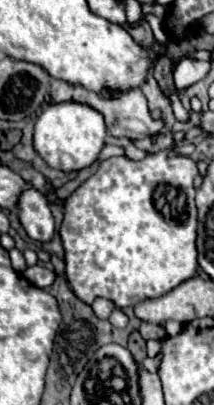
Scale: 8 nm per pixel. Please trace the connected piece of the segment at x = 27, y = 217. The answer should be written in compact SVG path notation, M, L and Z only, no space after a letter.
M34 188L22 192L18 208L20 222L32 240L50 242L54 238L54 218L44 194Z

